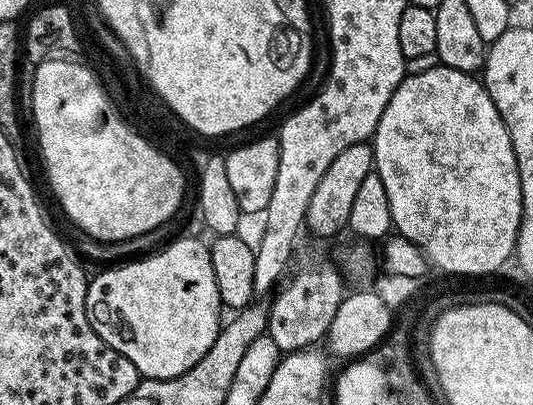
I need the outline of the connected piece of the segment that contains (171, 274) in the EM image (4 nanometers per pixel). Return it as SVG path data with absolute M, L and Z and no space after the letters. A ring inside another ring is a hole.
M184 238L171 240L147 257L105 266L101 275L91 276L88 285L86 309L94 333L98 333L110 349L129 359L145 379L173 379L198 365L198 361L206 357L206 349L214 345L222 326L222 304L218 297L218 281L214 281L209 244L200 239Z

